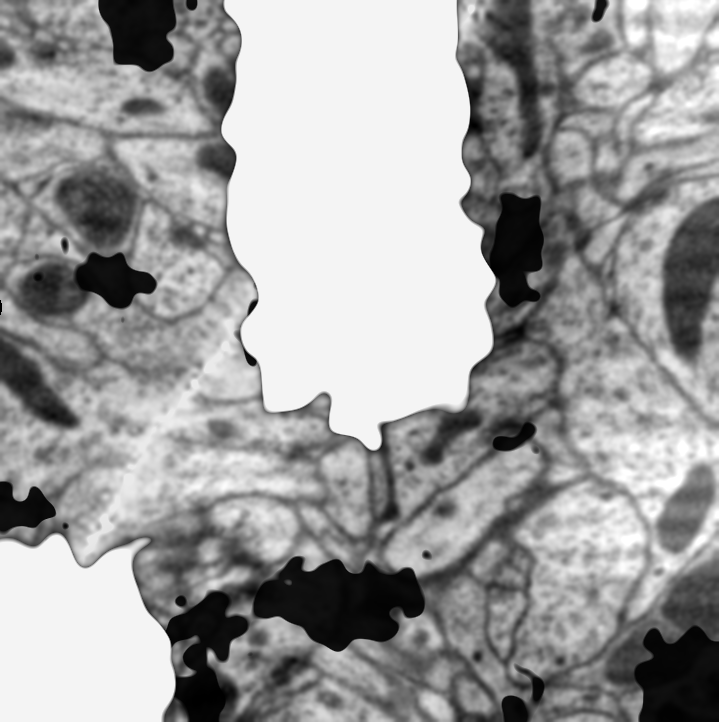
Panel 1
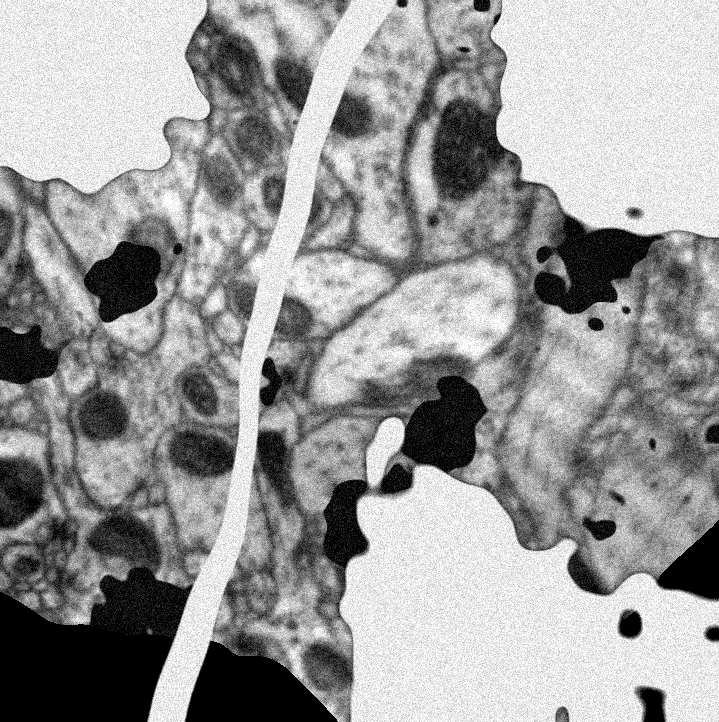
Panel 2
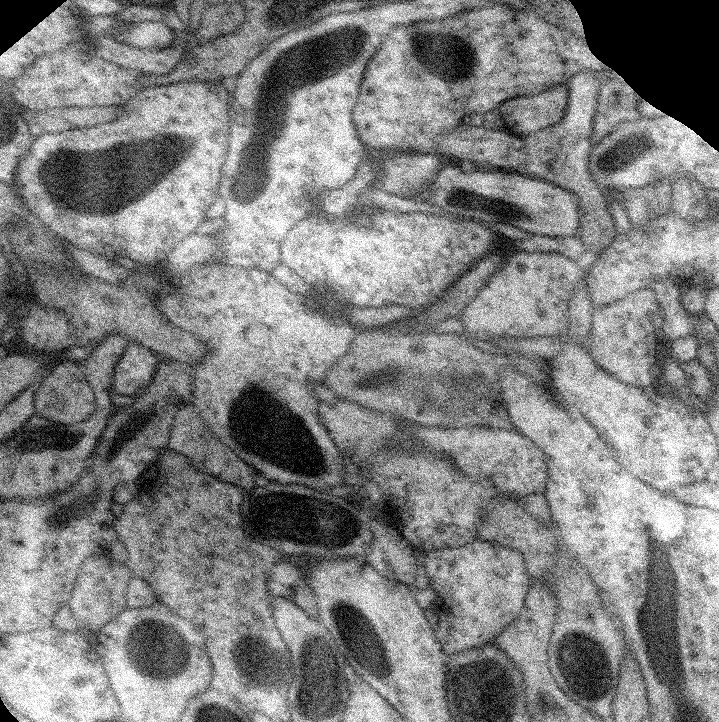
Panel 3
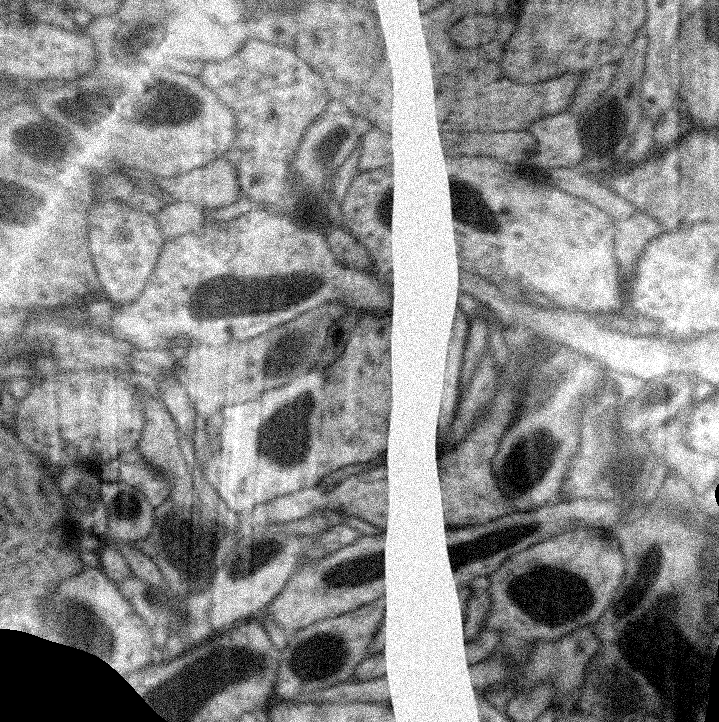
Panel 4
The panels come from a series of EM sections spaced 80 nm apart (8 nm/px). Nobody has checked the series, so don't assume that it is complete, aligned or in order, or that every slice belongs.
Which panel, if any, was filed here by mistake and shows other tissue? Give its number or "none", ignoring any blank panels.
2

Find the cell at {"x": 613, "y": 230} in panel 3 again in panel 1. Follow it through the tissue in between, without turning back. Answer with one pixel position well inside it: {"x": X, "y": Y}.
{"x": 462, "y": 614}

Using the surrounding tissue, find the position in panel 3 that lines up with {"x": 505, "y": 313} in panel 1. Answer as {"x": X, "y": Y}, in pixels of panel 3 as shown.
{"x": 274, "y": 303}

